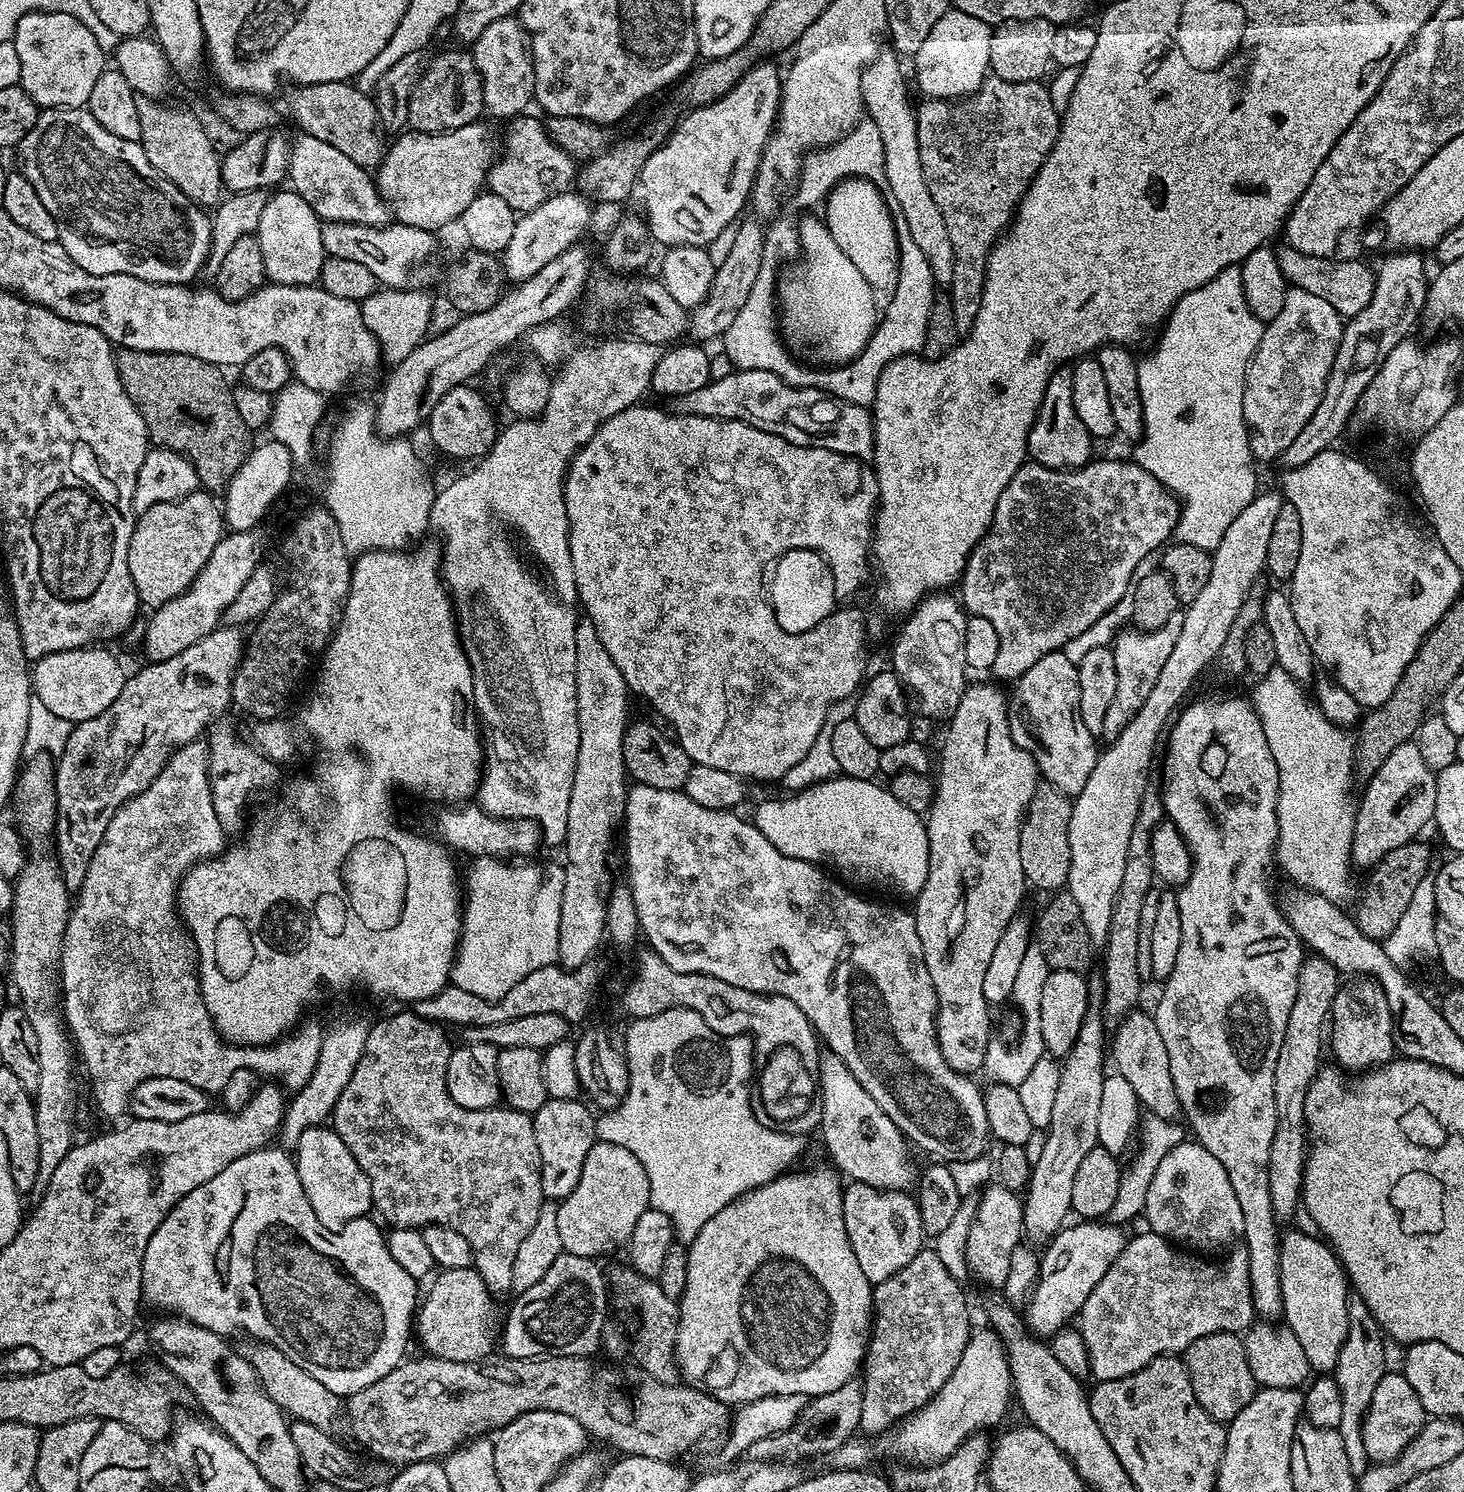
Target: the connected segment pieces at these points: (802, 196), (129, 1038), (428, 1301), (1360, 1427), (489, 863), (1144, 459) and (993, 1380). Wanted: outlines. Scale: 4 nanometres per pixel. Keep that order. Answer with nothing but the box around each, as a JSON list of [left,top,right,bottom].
[[798,118,890,200],[58,739,325,1116],[414,1267,494,1362],[1334,1298,1390,1474],[450,856,564,1000],[1135,267,1264,553],[895,1328,1013,1465]]

